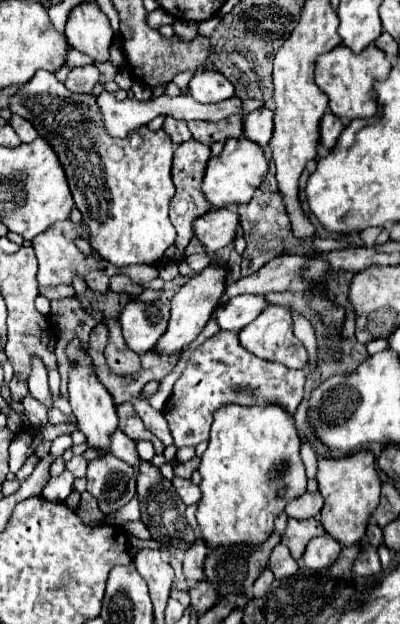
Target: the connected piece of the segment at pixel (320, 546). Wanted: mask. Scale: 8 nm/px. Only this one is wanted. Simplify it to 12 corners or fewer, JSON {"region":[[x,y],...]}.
{"region":[[331,536],[307,544],[303,562],[311,570],[335,564],[341,546]]}

